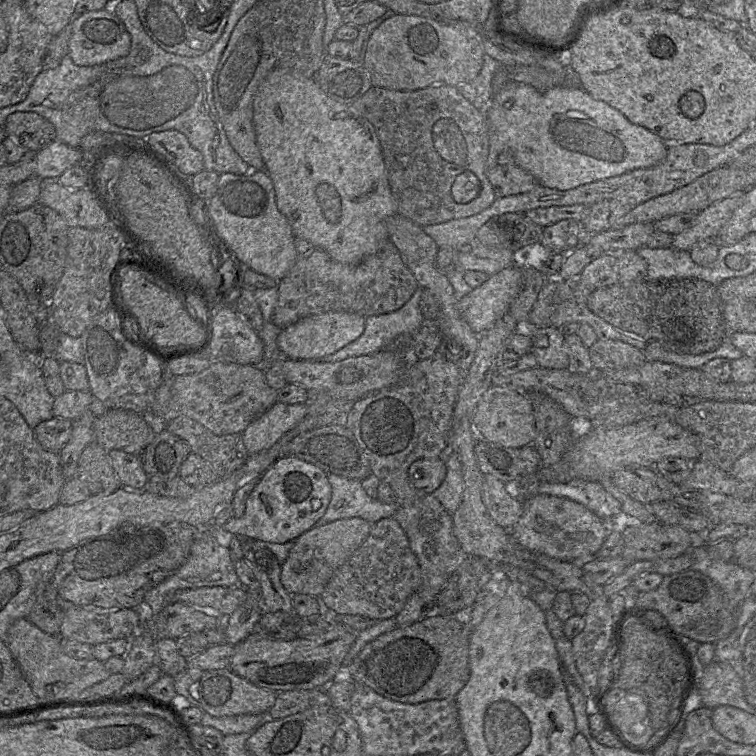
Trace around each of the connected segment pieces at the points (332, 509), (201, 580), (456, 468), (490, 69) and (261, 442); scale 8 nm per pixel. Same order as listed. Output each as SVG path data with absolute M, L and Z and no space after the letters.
M326 473L331 486L331 500L324 515L315 526L322 526L344 518L362 518L371 524L394 517L397 504L387 504L369 497L361 481Z
M207 531L200 533L191 546L189 556L182 566L171 576L148 591L144 602L151 607L153 615L171 603L173 593L181 589L196 589L201 587L234 587L239 585L239 578L235 572L227 547L221 545L217 539Z
M450 446L441 452L439 458L444 460L447 471L445 479L432 495L452 515L460 505L464 491L462 464L458 455L450 450Z
M484 53L483 66L479 74L467 83L455 86L457 91L477 110L485 114L485 110L493 96L491 82L495 72L502 66L498 61Z
M276 402L269 410L250 423L242 433L248 454L256 454L272 447L285 433L303 420L307 407L307 403Z

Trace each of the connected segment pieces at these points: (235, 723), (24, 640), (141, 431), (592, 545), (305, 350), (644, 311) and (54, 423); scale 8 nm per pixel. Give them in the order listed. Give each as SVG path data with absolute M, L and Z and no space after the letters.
M268 712L262 714L244 714L226 717L213 717L203 713L199 724L213 727L224 736L255 731L266 721L273 721Z
M26 618L10 625L6 645L39 701L76 698L84 689L111 676L97 659L75 659L65 654L59 635L44 633Z
M107 409L94 420L94 441L106 451L122 450L129 454L139 454L155 437L154 431L145 422L142 414L126 409Z
M539 494L522 500L523 512L517 523L508 530L510 535L525 549L547 555L562 562L570 562L578 566L595 559L596 553L603 545L608 532L609 522L599 518L585 506L567 498Z
M329 311L307 316L283 328L277 337L277 346L290 360L320 360L359 338L365 329L365 318L349 311Z
M680 278L680 279L660 279L660 280L648 280L644 279L641 282L635 283L617 283L609 287L603 287L595 289L590 293L587 300L588 308L597 316L607 321L614 327L623 330L629 334L635 334L638 337L644 339L646 342L658 341L662 346L672 352L679 354L688 355L699 355L707 352L713 352L717 350L723 343L729 342L731 333L729 332L727 325L725 323L723 312L722 312L722 301L718 293L716 286L709 282L696 279L696 278Z
M54 416L39 423L33 431L36 440L45 450L59 453L70 438L71 428L71 420Z

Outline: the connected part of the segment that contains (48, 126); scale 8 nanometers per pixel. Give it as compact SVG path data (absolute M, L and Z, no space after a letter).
M14 112L7 116L3 127L7 136L32 152L56 139L53 124L36 112Z

